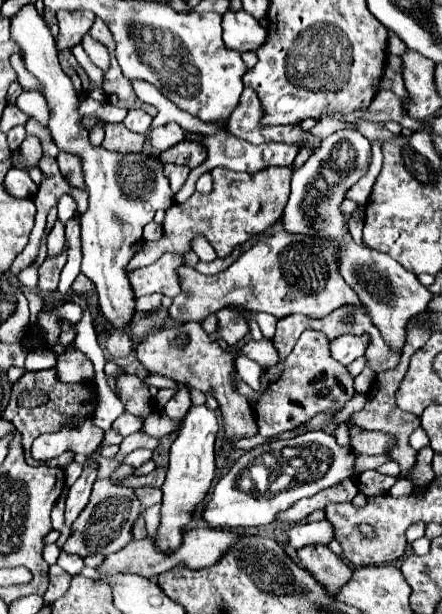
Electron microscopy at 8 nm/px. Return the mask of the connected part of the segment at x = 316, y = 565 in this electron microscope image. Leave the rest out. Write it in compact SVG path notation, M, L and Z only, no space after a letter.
M313 545L301 547L299 559L305 569L321 583L329 593L337 593L341 585L349 581L351 569L343 559L339 559L327 545Z

